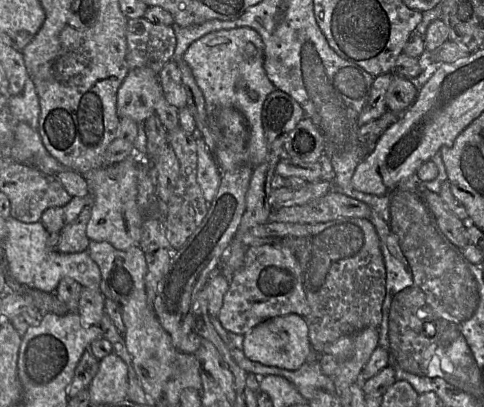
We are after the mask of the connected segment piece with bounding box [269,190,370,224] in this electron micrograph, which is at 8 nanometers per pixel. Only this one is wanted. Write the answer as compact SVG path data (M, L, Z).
M332 190L325 196L305 205L272 210L269 222L318 224L340 218L369 219L369 217L370 209L367 204L346 196L339 190Z

